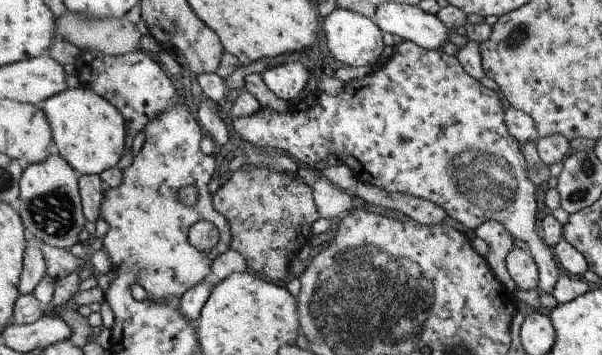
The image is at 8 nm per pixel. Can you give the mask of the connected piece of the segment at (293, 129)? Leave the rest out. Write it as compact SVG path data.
M402 41L399 44L393 46L393 53L390 60L382 64L381 68L376 71L372 71L372 74L368 74L364 78L358 80L351 80L345 83L343 92L339 95L327 95L321 90L314 90L308 93L298 104L291 106L288 111L279 113L272 109L260 108L256 113L246 117L233 118L232 122L234 132L240 136L242 140L254 144L258 148L278 148L282 152L286 152L294 160L298 160L300 164L308 164L308 166L314 167L315 162L320 160L326 160L328 156L337 157L340 164L344 163L348 165L353 172L355 172L358 180L366 183L376 185L380 188L385 188L388 192L401 192L408 193L412 196L429 200L439 207L442 207L450 218L454 218L456 222L460 222L462 226L466 226L468 230L476 230L482 223L486 221L498 221L501 222L510 234L518 240L524 240L530 247L532 258L535 260L539 270L539 285L534 291L520 291L515 290L513 292L516 298L526 302L532 307L540 307L538 301L538 294L540 292L548 292L552 294L552 289L557 283L559 276L563 273L560 264L557 262L553 248L549 247L540 237L540 234L535 231L536 226L536 186L528 178L527 164L525 156L522 152L522 145L514 138L508 130L505 123L505 109L502 105L502 100L498 97L498 94L492 89L488 89L482 85L479 80L476 80L473 76L470 76L465 70L460 61L452 55L448 55L442 49L432 49L431 51L425 48L419 47L412 41Z

